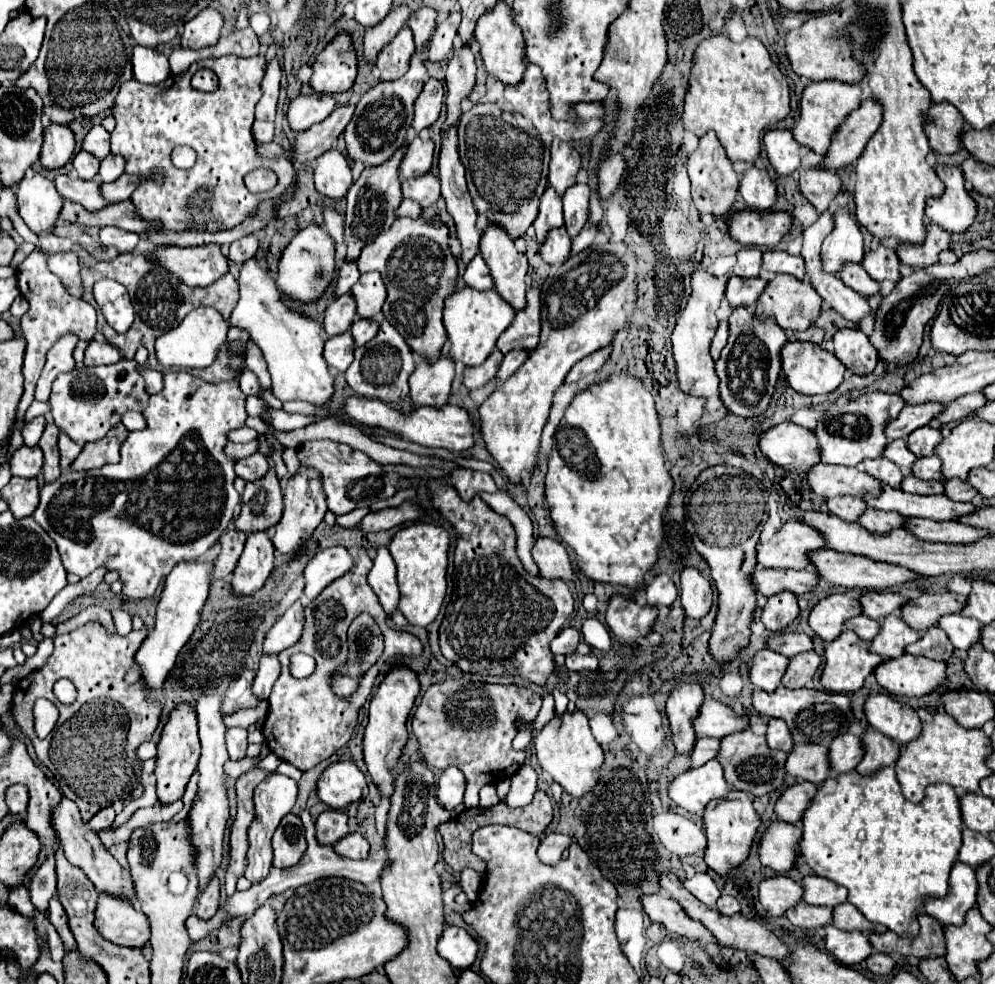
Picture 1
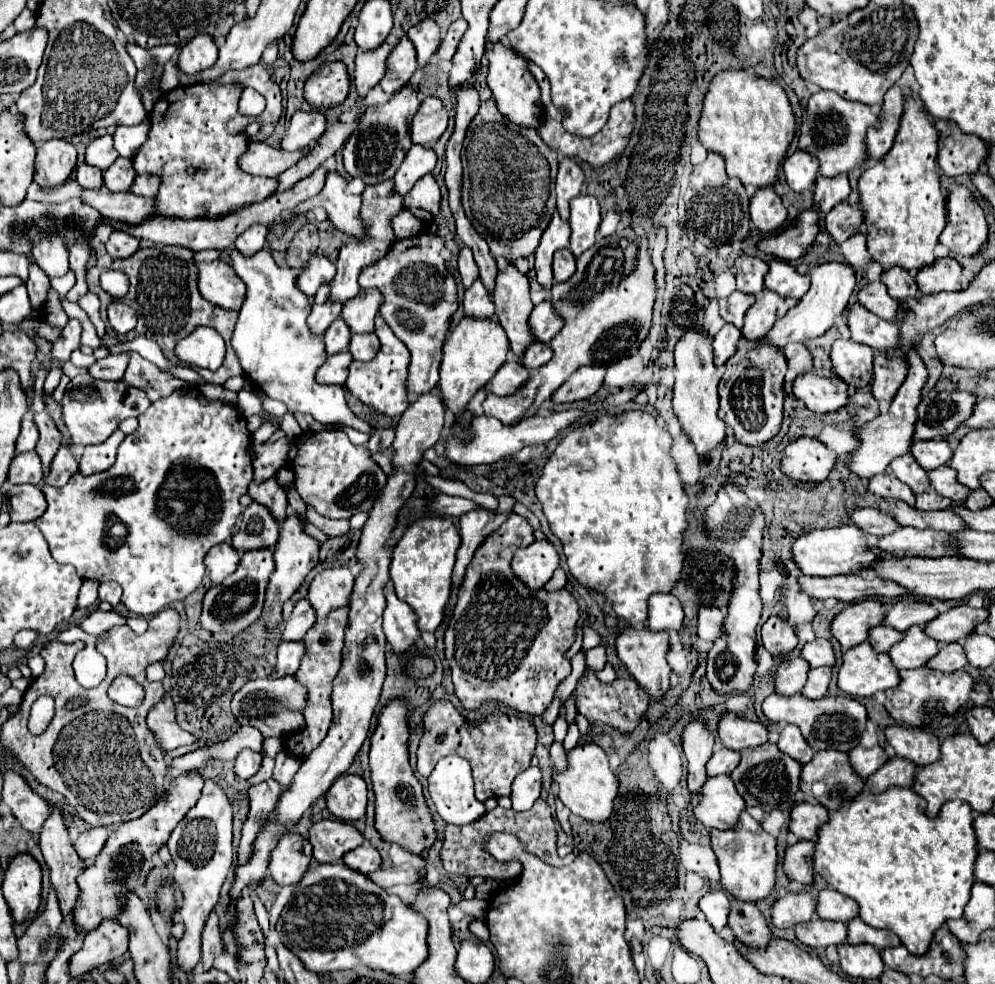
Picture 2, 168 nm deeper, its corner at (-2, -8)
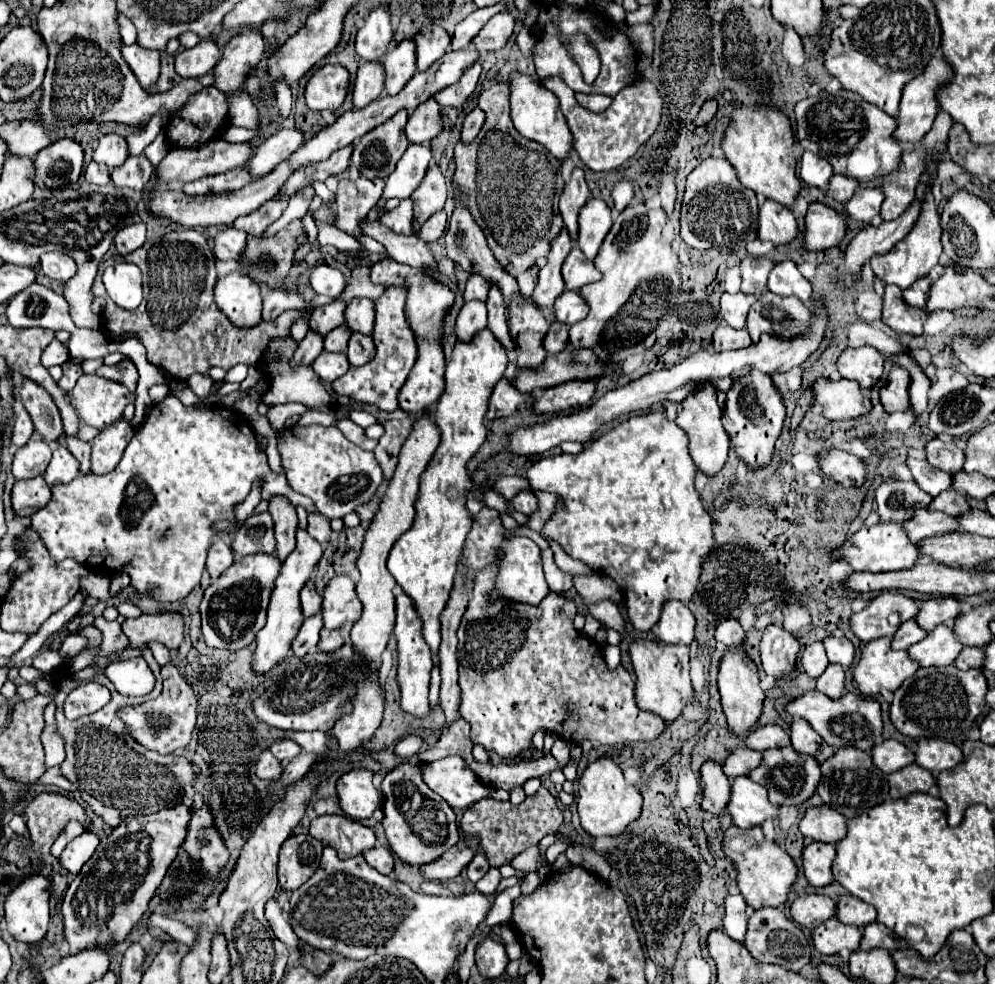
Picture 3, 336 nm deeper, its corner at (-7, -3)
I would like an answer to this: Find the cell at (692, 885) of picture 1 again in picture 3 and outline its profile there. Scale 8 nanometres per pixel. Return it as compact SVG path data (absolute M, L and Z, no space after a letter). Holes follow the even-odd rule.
M740 893L728 895L724 901L724 931L736 939L736 941L744 941L746 935L746 921L748 921L748 913L746 913L746 901Z

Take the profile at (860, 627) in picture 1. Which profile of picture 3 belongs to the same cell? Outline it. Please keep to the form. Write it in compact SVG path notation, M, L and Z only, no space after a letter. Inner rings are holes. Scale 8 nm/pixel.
M914 619L906 621L900 625L900 629L896 631L896 635L892 637L892 649L908 649L910 645L922 641L924 637L928 637L928 631L924 631L922 627L916 625Z

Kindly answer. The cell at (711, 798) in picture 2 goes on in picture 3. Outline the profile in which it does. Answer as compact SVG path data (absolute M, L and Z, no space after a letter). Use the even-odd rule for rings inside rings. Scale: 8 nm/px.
M750 777L734 779L728 811L734 819L734 825L742 829L750 829L754 825L762 825L766 819L780 817L780 807L768 801L766 787L750 781Z

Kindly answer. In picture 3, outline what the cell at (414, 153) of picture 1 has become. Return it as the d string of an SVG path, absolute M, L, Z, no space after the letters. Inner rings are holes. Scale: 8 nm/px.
M408 145L404 157L398 161L396 169L388 177L384 192L376 204L376 208L382 210L385 202L394 197L406 199L411 197L412 191L420 185L428 165L432 159L432 151L428 145Z

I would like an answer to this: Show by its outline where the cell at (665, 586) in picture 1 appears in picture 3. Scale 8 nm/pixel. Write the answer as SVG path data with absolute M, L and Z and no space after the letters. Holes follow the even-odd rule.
M668 601L662 609L660 621L652 627L652 633L668 645L690 645L694 641L694 615L680 601Z

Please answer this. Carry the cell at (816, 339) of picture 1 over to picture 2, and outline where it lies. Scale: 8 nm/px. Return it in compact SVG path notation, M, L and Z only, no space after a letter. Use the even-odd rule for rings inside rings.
M799 342L785 346L785 356L787 356L789 370L793 370L793 372L805 372L805 370L809 370L809 366L813 366L811 350L807 346L801 346Z

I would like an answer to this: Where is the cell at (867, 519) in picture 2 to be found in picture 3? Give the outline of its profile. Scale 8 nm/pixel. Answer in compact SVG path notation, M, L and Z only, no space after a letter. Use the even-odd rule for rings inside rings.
M916 509L914 517L906 521L904 529L908 531L908 537L922 537L922 539L960 531L958 517L950 517L946 513L938 513L930 509Z

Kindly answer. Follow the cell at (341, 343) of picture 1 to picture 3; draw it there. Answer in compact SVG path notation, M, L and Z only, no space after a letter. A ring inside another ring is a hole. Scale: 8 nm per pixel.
M322 351L314 363L312 363L312 369L314 373L324 381L324 383L332 383L334 379L342 377L346 371L348 371L348 359L346 359L346 353L328 353L328 351Z

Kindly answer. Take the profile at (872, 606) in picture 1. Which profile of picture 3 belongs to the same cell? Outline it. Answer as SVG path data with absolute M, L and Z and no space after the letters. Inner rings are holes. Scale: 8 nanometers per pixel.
M938 597L938 599L928 599L922 603L920 613L916 615L916 623L922 625L922 629L932 631L936 625L942 625L946 621L954 621L960 617L962 607L960 601L954 597Z

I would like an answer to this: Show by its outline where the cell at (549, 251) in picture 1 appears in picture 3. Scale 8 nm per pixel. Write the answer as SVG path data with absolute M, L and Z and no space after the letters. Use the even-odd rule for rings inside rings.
M572 247L564 267L562 267L562 277L566 283L566 289L570 291L580 291L584 285L594 283L602 277L602 273L596 269L596 265L582 257L582 251L578 247Z

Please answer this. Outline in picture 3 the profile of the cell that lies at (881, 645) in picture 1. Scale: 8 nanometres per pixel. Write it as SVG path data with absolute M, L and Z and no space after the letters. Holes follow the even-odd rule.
M938 625L938 629L930 631L928 637L908 649L910 657L918 661L922 667L938 667L938 665L952 665L964 645L954 635L952 625Z

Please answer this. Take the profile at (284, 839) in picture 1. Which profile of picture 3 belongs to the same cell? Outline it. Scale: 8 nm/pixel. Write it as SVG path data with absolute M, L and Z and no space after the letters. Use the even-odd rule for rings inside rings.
M290 835L278 861L278 883L284 891L294 891L304 885L318 869L322 857L322 843L310 835Z

